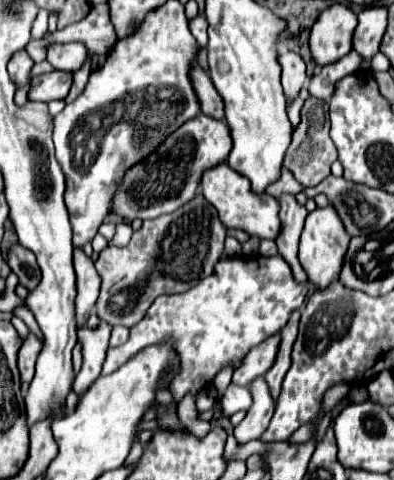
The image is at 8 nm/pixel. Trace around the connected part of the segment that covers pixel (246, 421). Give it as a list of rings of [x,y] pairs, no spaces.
[[[265,376],[255,378],[249,384],[249,392],[251,392],[253,404],[247,410],[247,416],[243,418],[243,422],[235,426],[235,438],[239,444],[257,440],[261,432],[265,432],[265,428],[269,426],[269,420],[275,412],[275,398],[271,396],[271,388],[265,382]]]

